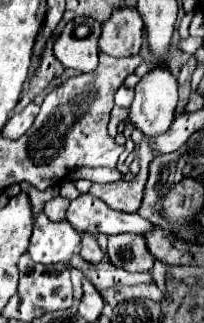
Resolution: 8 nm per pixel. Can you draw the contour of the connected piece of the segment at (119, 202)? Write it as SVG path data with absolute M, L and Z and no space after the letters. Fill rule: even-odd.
M142 136L140 142L140 172L130 182L110 182L110 184L92 184L90 194L106 202L110 208L120 212L136 212L144 198L144 186L148 178L148 164L154 160L154 148L150 148L150 136Z

